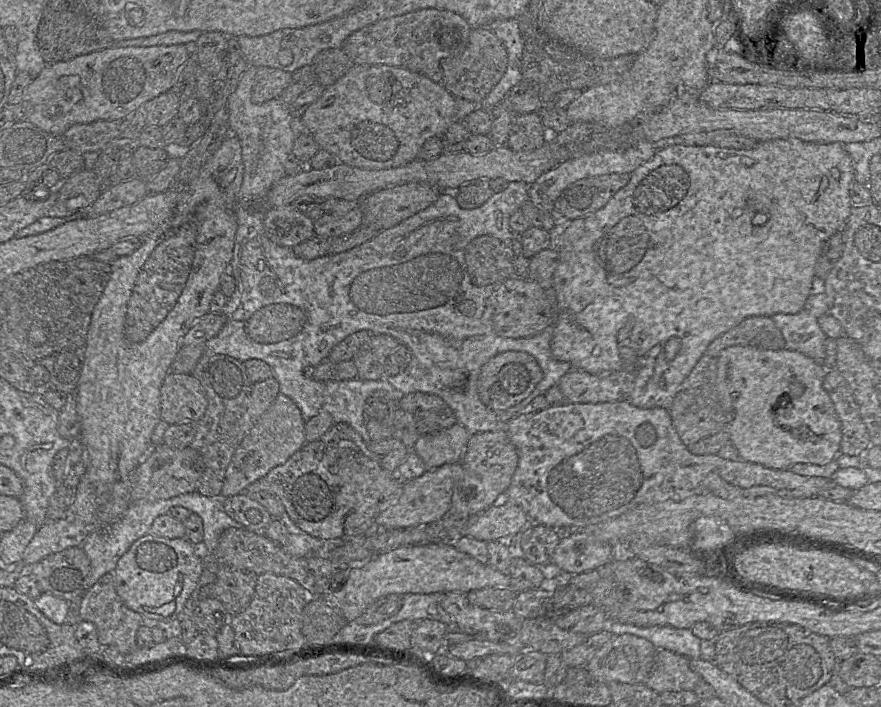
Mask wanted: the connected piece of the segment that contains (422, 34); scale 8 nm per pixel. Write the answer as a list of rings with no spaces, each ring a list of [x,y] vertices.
[[[426,8],[378,20],[353,32],[342,45],[354,65],[390,65],[405,68],[441,83],[441,60],[454,58],[466,48],[471,26],[459,14],[449,10]]]

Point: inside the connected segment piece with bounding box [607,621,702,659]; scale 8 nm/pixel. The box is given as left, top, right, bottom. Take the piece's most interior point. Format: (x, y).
(681, 641)

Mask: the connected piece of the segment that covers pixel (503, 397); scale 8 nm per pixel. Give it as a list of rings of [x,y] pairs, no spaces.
[[[506,351],[491,358],[482,368],[478,381],[481,402],[498,413],[515,407],[526,399],[543,379],[536,358],[526,352]]]

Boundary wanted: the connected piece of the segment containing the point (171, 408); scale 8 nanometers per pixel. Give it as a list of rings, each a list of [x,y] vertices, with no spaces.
[[[169,373],[160,390],[161,420],[169,425],[197,423],[205,414],[207,399],[191,374]]]

